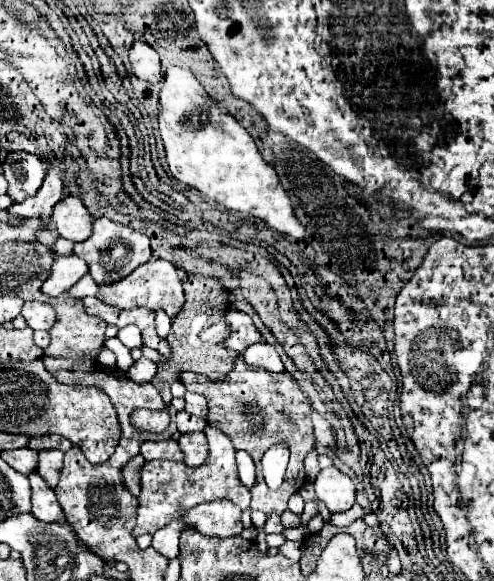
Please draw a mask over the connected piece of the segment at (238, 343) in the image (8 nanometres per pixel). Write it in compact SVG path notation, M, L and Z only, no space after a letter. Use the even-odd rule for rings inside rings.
M230 311L230 313L226 313L226 321L230 325L230 337L224 341L224 345L228 349L242 353L246 347L250 347L262 339L262 335L254 327L250 315L246 315L242 311Z

